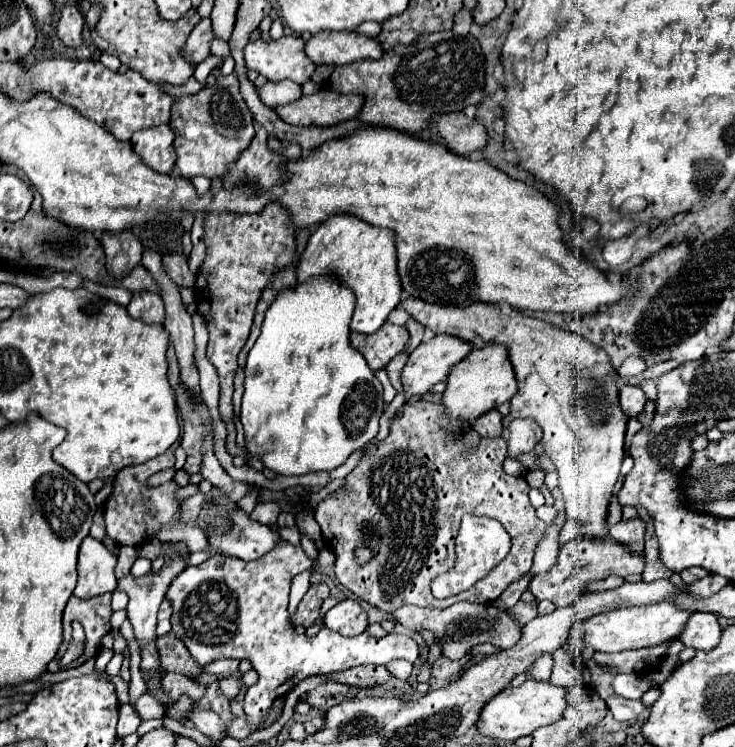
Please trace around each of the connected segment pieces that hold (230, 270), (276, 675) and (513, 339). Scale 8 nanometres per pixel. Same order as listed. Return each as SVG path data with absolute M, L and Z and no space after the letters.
M279 203L267 205L257 215L233 215L233 213L209 213L203 217L203 241L207 247L205 261L197 271L195 297L197 313L203 315L209 329L207 357L217 367L221 379L219 411L227 423L227 453L247 457L247 451L235 445L235 423L233 423L233 377L237 373L237 355L243 349L249 329L253 323L255 305L263 289L271 283L273 273L287 269L295 261L297 241L295 227L289 221L289 211L281 211Z
M281 541L271 553L257 561L215 555L199 567L187 567L167 591L167 599L173 607L173 633L179 639L189 639L189 653L201 667L217 659L249 659L253 669L259 673L257 683L247 689L243 700L251 731L261 729L271 703L287 693L275 691L285 681L287 685L295 685L311 675L345 671L363 663L387 665L393 659L415 663L419 657L417 643L399 633L389 633L383 639L371 637L369 633L339 637L339 633L324 626L311 639L307 639L305 634L295 635L287 613L289 585L297 573L311 569L311 565L313 561L301 547Z
M403 297L397 309L405 309L415 321L433 329L437 335L455 335L475 349L491 343L501 343L509 349L519 385L511 399L509 417L533 419L543 429L543 455L553 461L559 473L567 519L581 525L581 537L607 537L607 507L625 457L623 439L625 423L629 421L617 403L619 385L615 383L615 369L609 355L571 331L563 331L535 317L503 315L489 303L457 307Z

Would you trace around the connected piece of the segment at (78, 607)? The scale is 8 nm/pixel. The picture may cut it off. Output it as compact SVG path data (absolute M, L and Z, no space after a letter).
M111 593L97 595L91 599L79 599L73 595L65 607L65 613L63 613L63 627L65 627L63 645L61 645L57 657L49 663L49 671L57 673L57 671L65 669L65 667L61 667L59 661L65 655L67 645L71 643L71 623L73 621L79 621L85 627L87 641L85 641L85 653L77 661L73 661L69 667L83 665L87 659L95 657L101 651L101 637L107 635L111 629L111 625L109 625L111 613L113 613L111 611Z

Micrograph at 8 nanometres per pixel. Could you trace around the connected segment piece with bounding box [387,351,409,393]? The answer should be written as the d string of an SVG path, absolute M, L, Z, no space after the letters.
M403 351L403 353L399 353L395 359L391 359L391 363L387 365L389 381L391 381L391 385L397 389L397 393L403 389L403 387L401 387L401 371L403 371L403 367L405 367L407 357L409 357L409 353Z

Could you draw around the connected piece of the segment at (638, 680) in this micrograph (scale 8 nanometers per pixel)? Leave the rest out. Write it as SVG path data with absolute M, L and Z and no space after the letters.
M615 675L613 689L625 699L641 699L641 695L651 689L651 683L639 675Z

